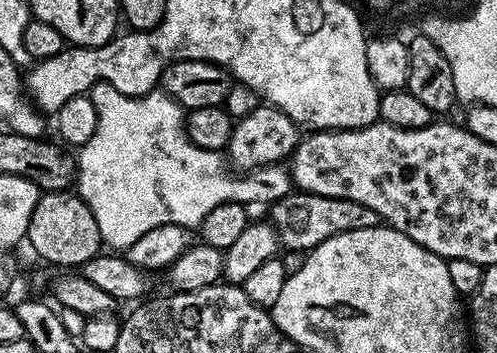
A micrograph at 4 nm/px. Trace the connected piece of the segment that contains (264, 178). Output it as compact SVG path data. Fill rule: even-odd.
M98 83L92 88L90 98L98 113L98 125L94 129L94 137L90 137L90 141L79 148L75 160L74 191L93 213L103 242L108 247L112 246L109 248L128 248L158 225L173 223L189 229L199 228L206 213L223 203L271 205L293 194L294 184L287 166L256 167L252 171L237 174L230 169L221 152L207 151L191 143L188 140L184 108L164 94L163 90L154 89L149 95L123 95L109 83Z

